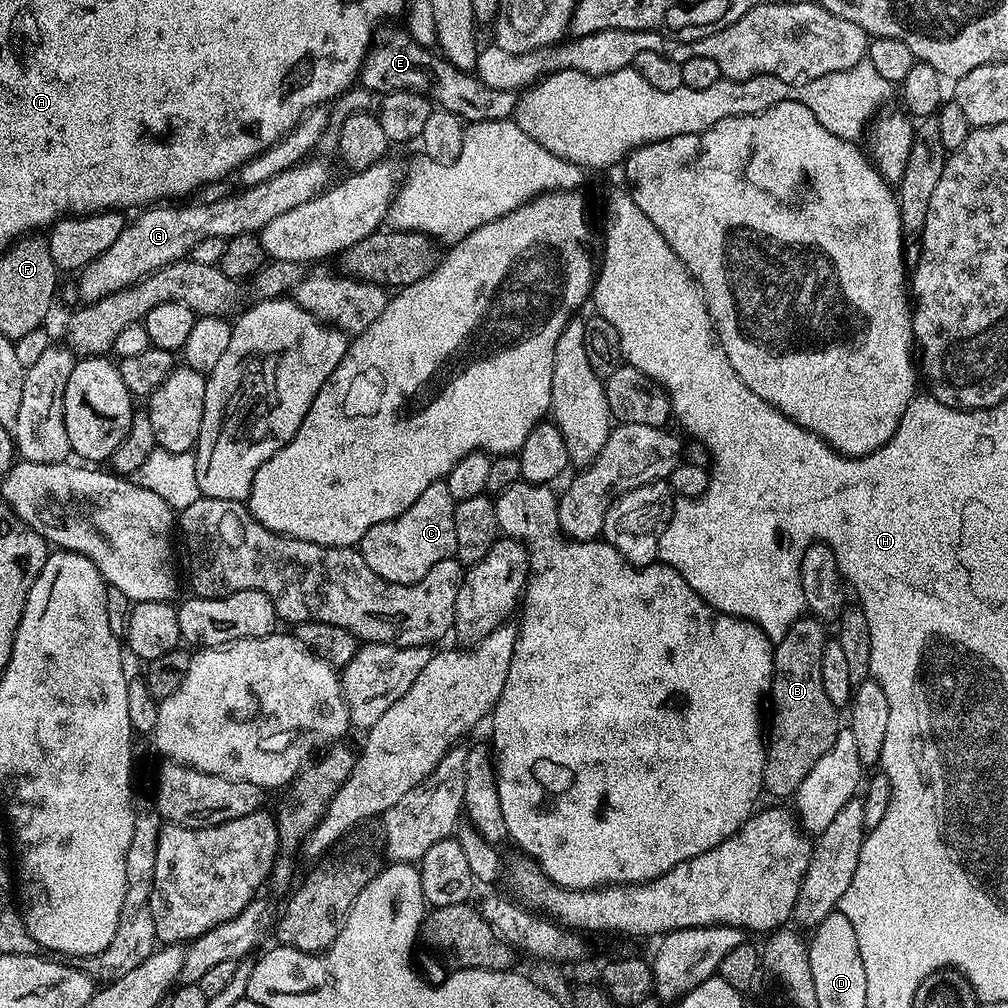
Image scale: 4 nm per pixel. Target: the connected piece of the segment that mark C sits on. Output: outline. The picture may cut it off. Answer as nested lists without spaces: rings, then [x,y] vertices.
[[[436,480],[402,514],[366,530],[366,534],[360,540],[358,551],[364,557],[366,566],[374,570],[374,574],[382,577],[387,584],[417,584],[438,562],[449,559],[455,553],[456,539],[454,538],[454,510],[457,501],[453,500],[447,483],[444,480]]]

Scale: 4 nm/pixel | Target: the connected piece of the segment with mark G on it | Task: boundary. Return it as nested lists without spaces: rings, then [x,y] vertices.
[[[160,206],[145,207],[141,211],[145,212],[133,224],[131,221],[124,227],[122,234],[118,234],[118,242],[114,242],[114,246],[110,246],[110,250],[106,250],[83,269],[79,276],[81,276],[80,286],[85,293],[85,301],[100,300],[111,292],[129,287],[148,273],[156,272],[168,264],[175,263],[176,260],[185,259],[191,253],[188,251],[201,243],[198,232],[187,228],[187,206],[156,207]]]

